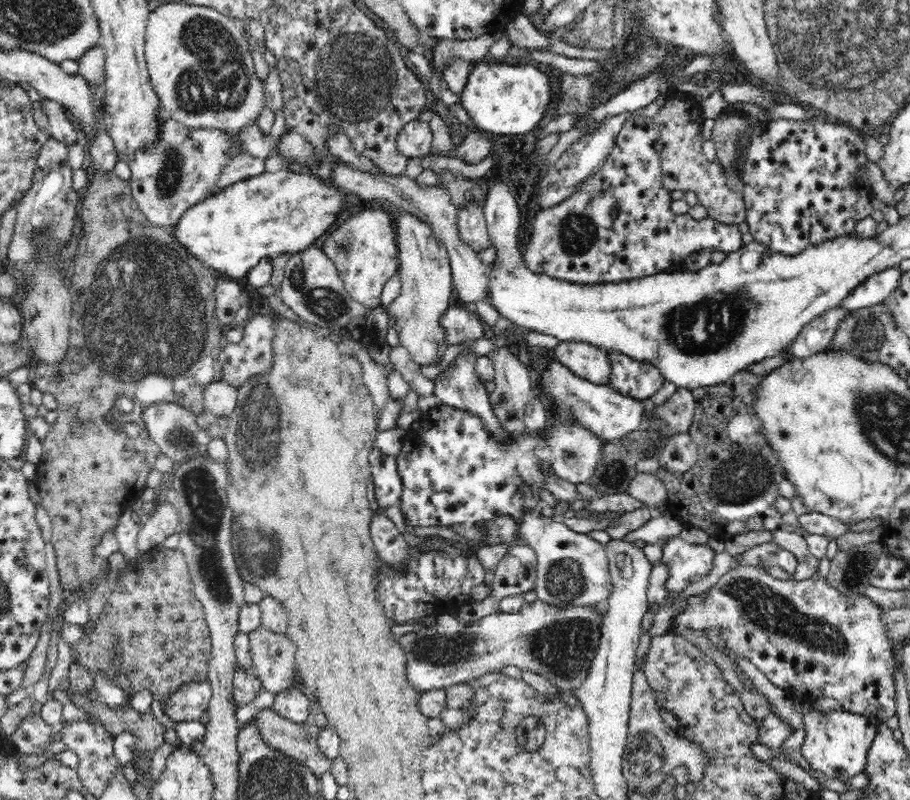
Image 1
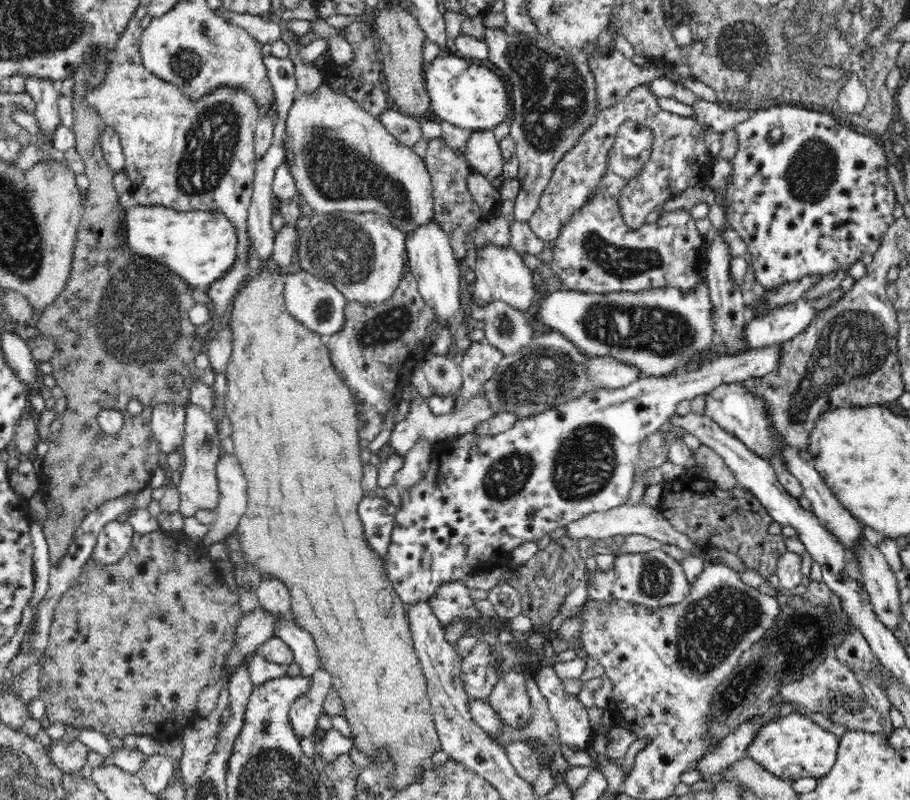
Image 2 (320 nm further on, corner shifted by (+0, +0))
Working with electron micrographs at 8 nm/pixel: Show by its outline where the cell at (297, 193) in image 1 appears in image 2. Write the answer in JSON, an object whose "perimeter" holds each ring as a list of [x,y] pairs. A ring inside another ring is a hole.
{"perimeter":[[[160,205],[127,206],[126,240],[131,254],[159,260],[191,286],[210,286],[236,264],[238,227],[220,210],[175,211]]]}

